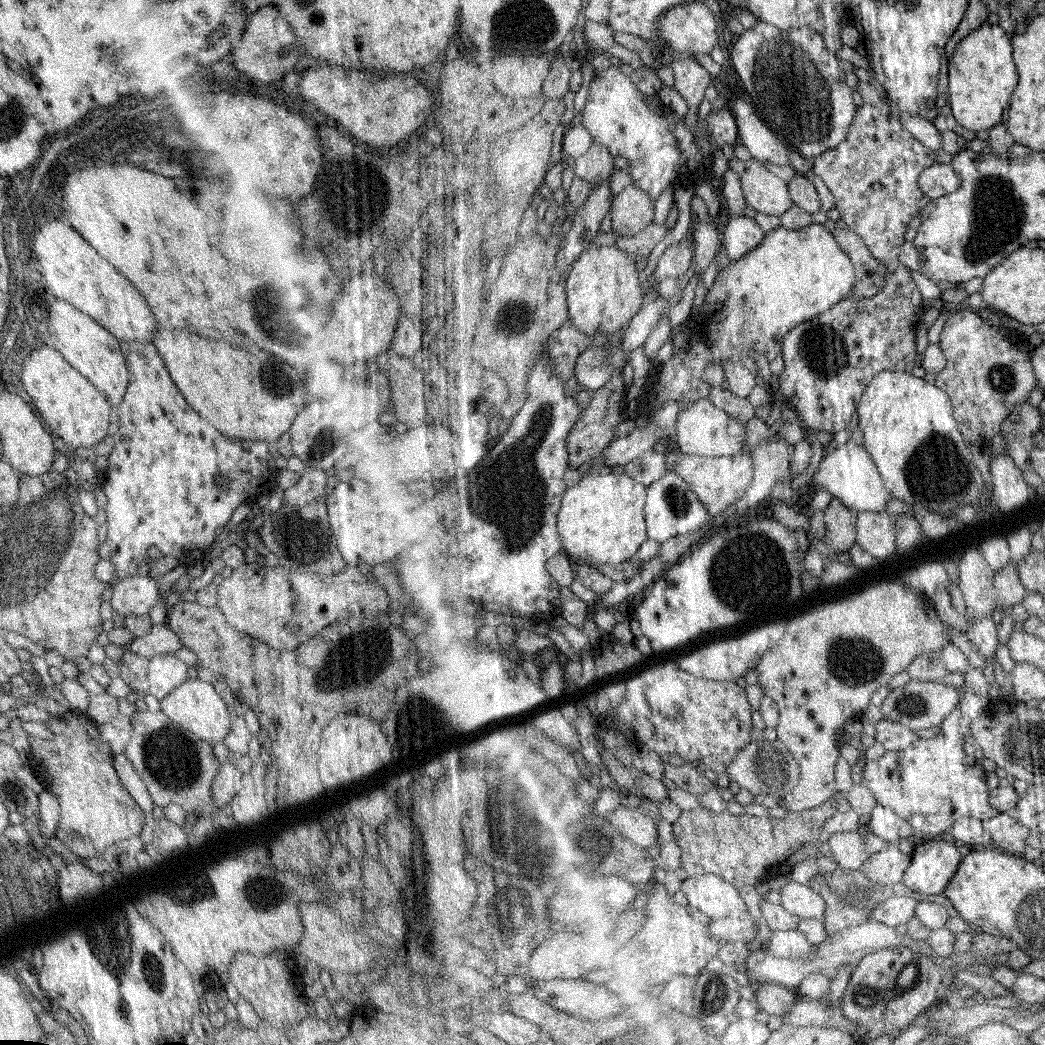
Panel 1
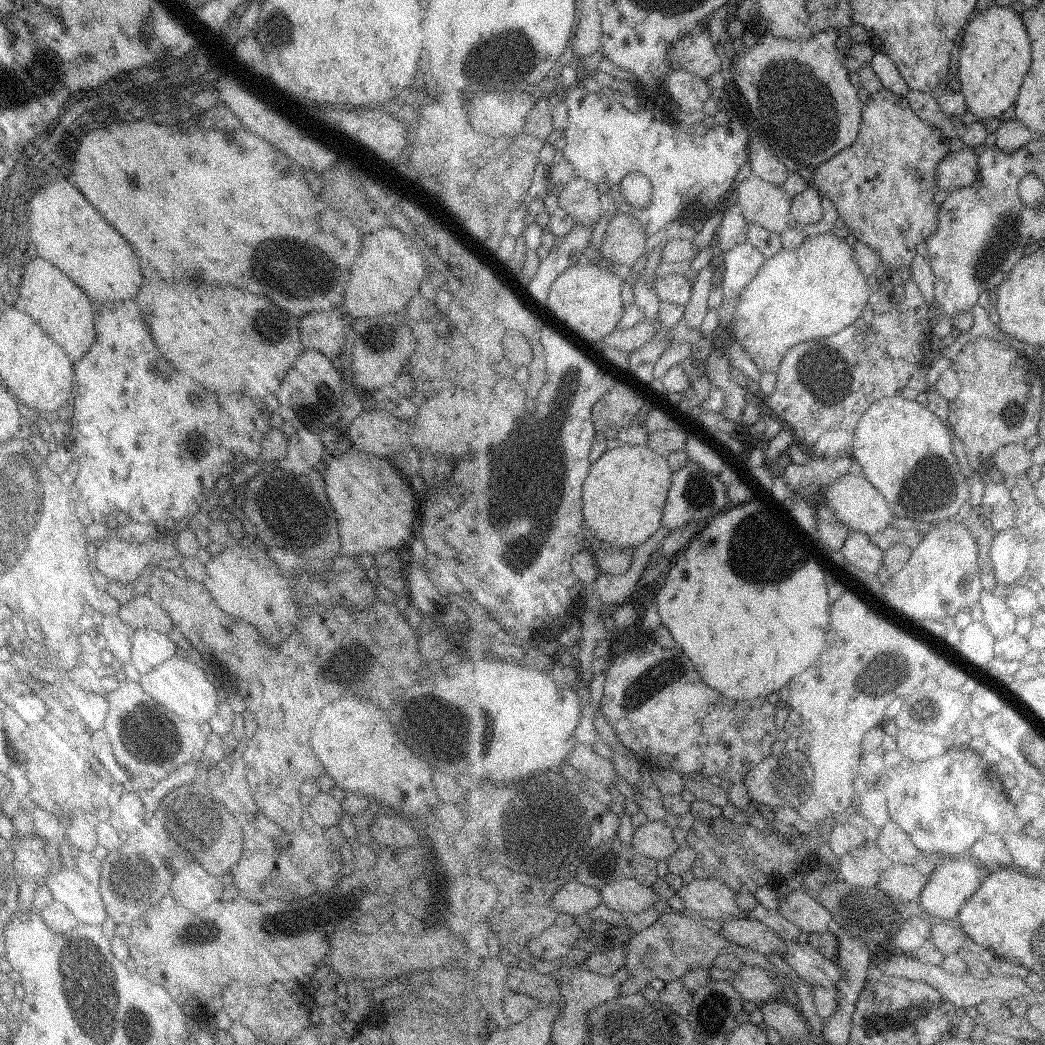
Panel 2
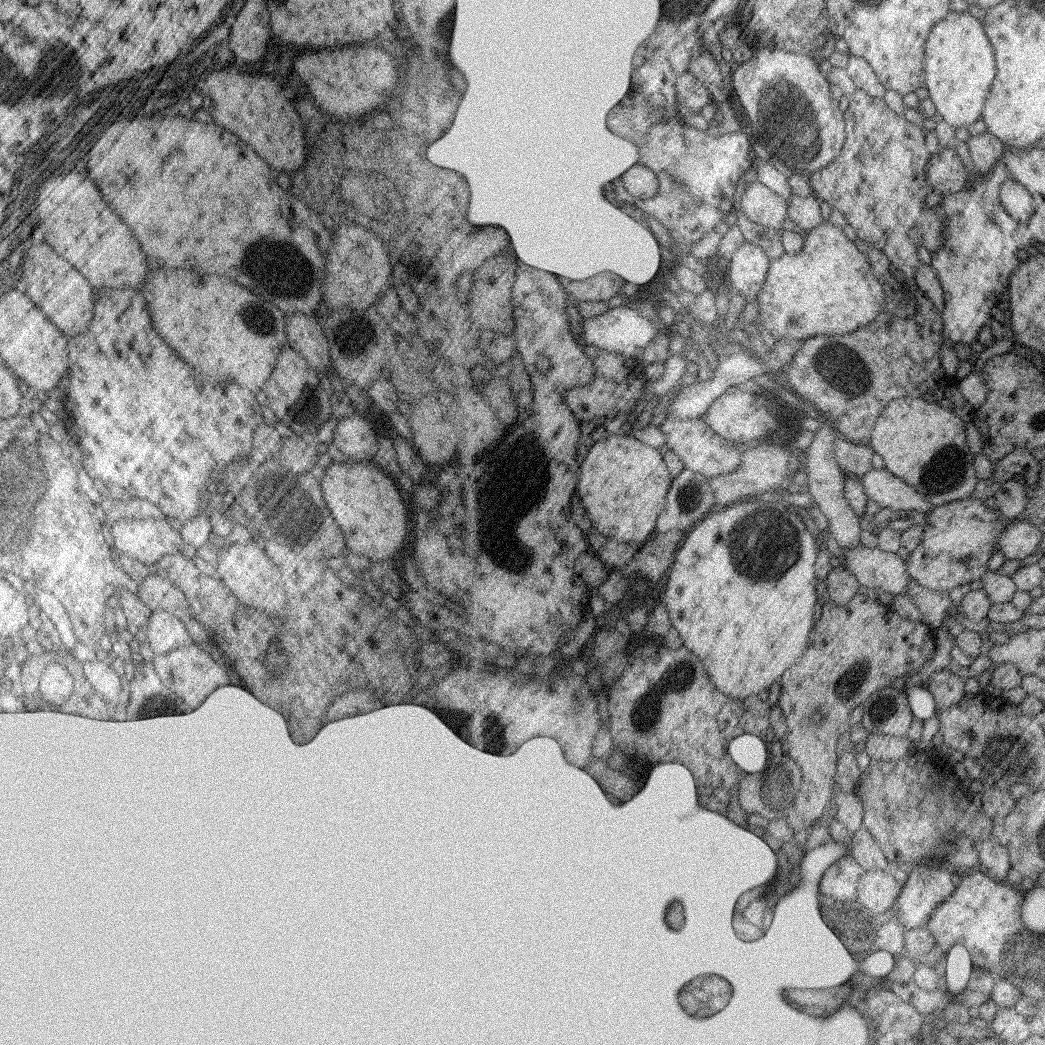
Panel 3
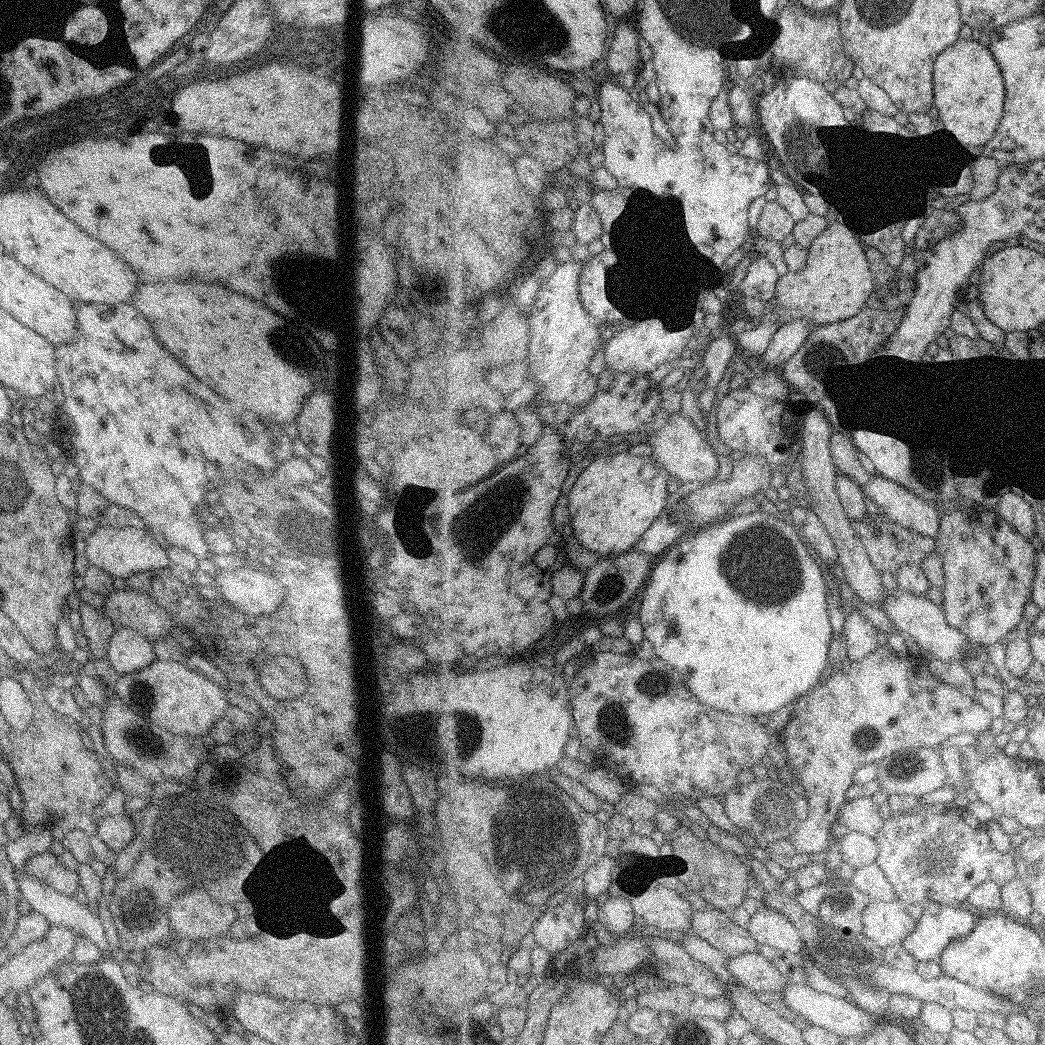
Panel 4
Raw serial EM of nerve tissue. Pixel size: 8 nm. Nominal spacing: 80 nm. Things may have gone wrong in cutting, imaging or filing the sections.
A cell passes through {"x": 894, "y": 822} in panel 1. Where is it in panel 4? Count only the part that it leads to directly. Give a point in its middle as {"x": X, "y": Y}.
{"x": 871, "y": 879}

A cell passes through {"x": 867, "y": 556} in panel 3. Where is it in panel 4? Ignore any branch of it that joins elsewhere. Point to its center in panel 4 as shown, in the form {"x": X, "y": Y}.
{"x": 922, "y": 619}

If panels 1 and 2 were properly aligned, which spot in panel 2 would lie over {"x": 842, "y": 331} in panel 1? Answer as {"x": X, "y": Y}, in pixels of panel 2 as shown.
{"x": 844, "y": 355}

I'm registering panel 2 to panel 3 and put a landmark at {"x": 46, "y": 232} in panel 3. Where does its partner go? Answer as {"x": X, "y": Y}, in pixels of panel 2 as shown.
{"x": 38, "y": 242}

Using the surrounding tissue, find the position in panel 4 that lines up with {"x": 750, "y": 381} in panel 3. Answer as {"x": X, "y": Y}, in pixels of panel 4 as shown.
{"x": 746, "y": 385}

